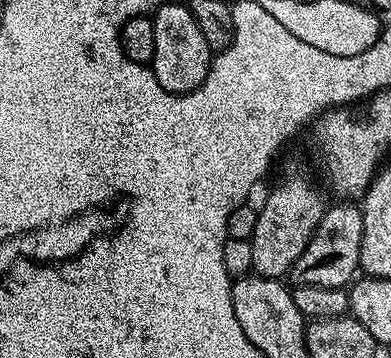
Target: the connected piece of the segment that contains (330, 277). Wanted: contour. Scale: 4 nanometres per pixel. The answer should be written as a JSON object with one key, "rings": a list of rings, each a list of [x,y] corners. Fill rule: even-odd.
{"rings":[[[340,201],[337,207],[329,206],[324,218],[316,226],[316,232],[310,237],[302,253],[293,262],[287,273],[289,280],[296,285],[314,285],[315,287],[347,288],[353,282],[360,263],[360,245],[362,243],[362,210],[355,202]]]}

